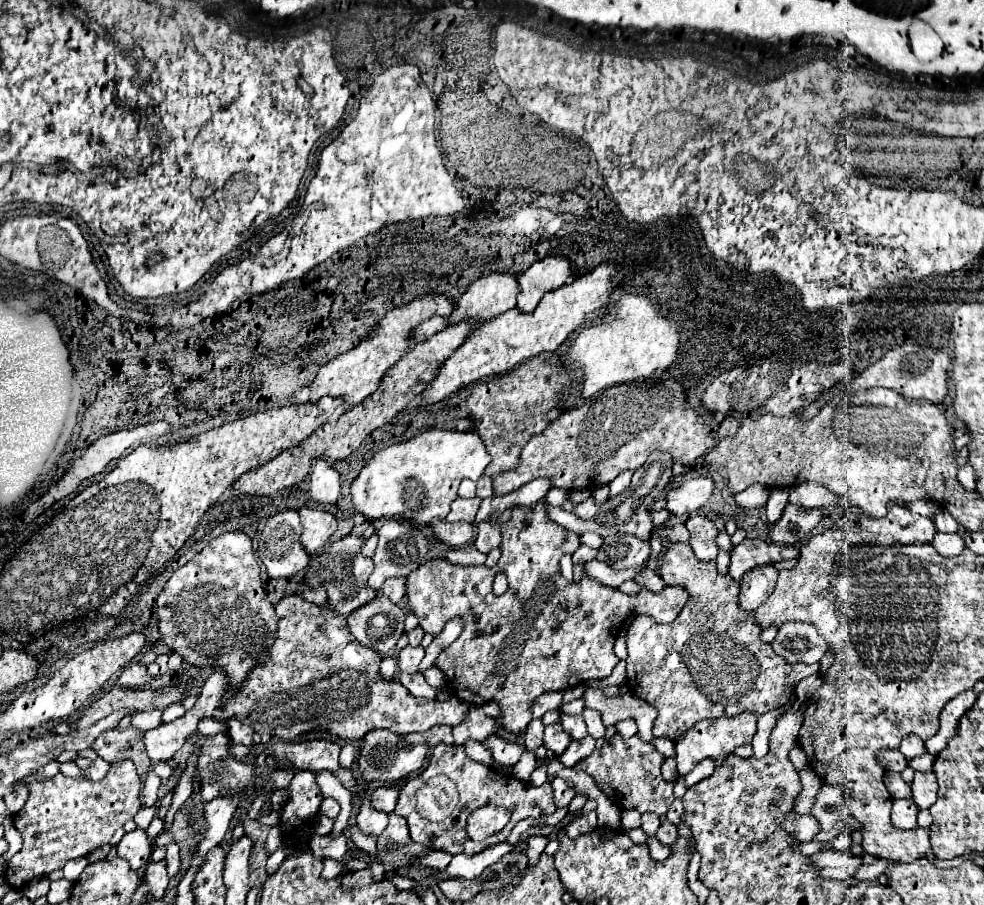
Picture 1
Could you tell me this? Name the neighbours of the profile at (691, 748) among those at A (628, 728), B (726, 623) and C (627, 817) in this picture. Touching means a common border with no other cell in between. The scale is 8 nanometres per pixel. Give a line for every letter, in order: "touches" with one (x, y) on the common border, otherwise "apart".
A: apart
B: touches (717, 718)
C: apart

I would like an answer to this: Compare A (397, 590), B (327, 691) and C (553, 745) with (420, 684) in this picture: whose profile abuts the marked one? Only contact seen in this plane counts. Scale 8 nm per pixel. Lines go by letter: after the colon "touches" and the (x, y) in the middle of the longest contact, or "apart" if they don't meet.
A: apart
B: touches (411, 693)
C: apart

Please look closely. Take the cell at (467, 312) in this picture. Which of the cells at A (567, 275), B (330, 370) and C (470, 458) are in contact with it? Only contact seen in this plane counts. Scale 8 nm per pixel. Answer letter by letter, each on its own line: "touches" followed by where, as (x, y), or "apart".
A: touches (520, 289)
B: touches (418, 326)
C: apart

